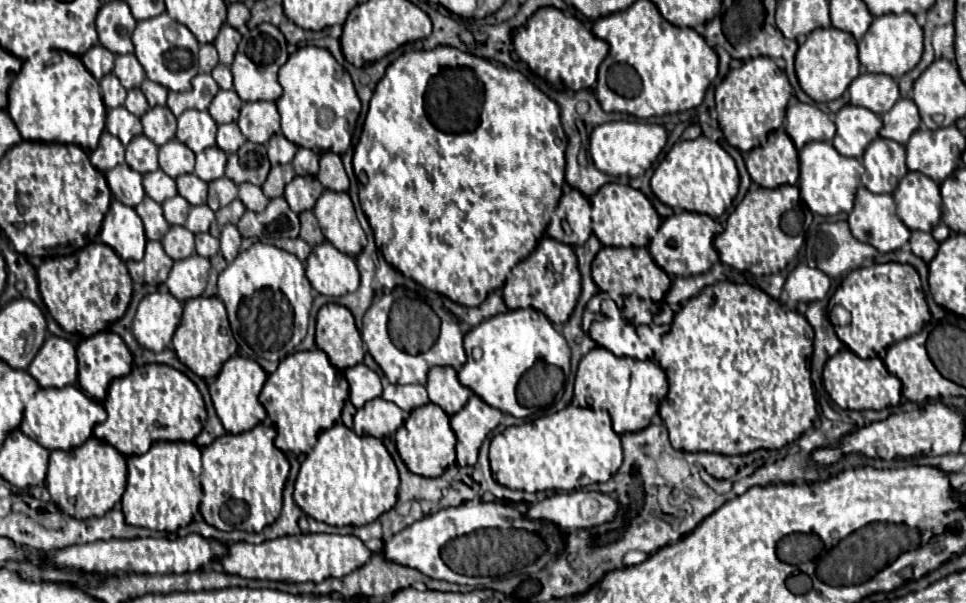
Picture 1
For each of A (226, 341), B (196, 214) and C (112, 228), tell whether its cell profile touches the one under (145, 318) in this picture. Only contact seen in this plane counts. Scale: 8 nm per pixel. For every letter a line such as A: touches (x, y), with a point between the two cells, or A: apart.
A: touches (178, 325)
B: apart
C: apart

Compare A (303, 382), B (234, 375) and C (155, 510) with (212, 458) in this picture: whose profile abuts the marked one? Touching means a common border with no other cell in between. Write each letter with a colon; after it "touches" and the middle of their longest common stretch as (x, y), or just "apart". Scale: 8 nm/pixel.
A: touches (276, 437)
B: touches (246, 431)
C: touches (202, 481)

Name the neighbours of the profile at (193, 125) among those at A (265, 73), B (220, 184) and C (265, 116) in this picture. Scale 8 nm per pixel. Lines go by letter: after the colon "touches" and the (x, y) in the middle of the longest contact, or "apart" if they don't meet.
A: apart
B: apart
C: apart

